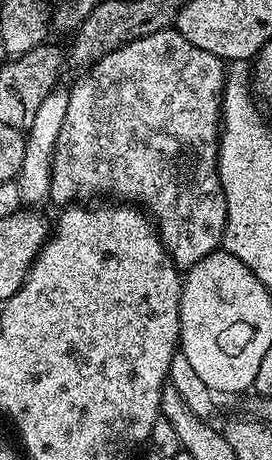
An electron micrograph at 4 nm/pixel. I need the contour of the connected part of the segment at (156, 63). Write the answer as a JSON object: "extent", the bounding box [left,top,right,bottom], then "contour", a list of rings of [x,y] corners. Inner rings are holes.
{"extent":[51,27,226,271],"contour":[[[169,27],[158,31],[154,35],[146,35],[145,37],[139,37],[133,41],[127,41],[122,47],[118,47],[114,51],[110,51],[102,59],[98,59],[87,70],[88,73],[76,86],[71,86],[71,93],[69,95],[69,107],[66,110],[66,119],[62,122],[62,129],[58,133],[56,153],[53,155],[53,169],[52,169],[52,192],[51,200],[57,201],[57,206],[67,207],[73,203],[79,202],[81,199],[88,199],[91,193],[109,193],[109,198],[119,199],[124,203],[135,203],[137,206],[143,207],[150,214],[159,234],[160,242],[166,247],[166,251],[172,257],[172,261],[175,263],[177,269],[181,271],[187,271],[192,268],[193,265],[202,260],[206,255],[217,252],[221,248],[224,240],[224,228],[226,227],[226,199],[224,198],[224,192],[220,186],[220,176],[218,175],[218,151],[220,150],[220,127],[222,124],[222,98],[224,96],[224,83],[226,80],[226,65],[221,61],[219,57],[210,55],[210,51],[202,51],[202,47],[194,47],[194,43],[188,42],[187,39],[182,39],[182,35],[176,32],[175,28]]]}

